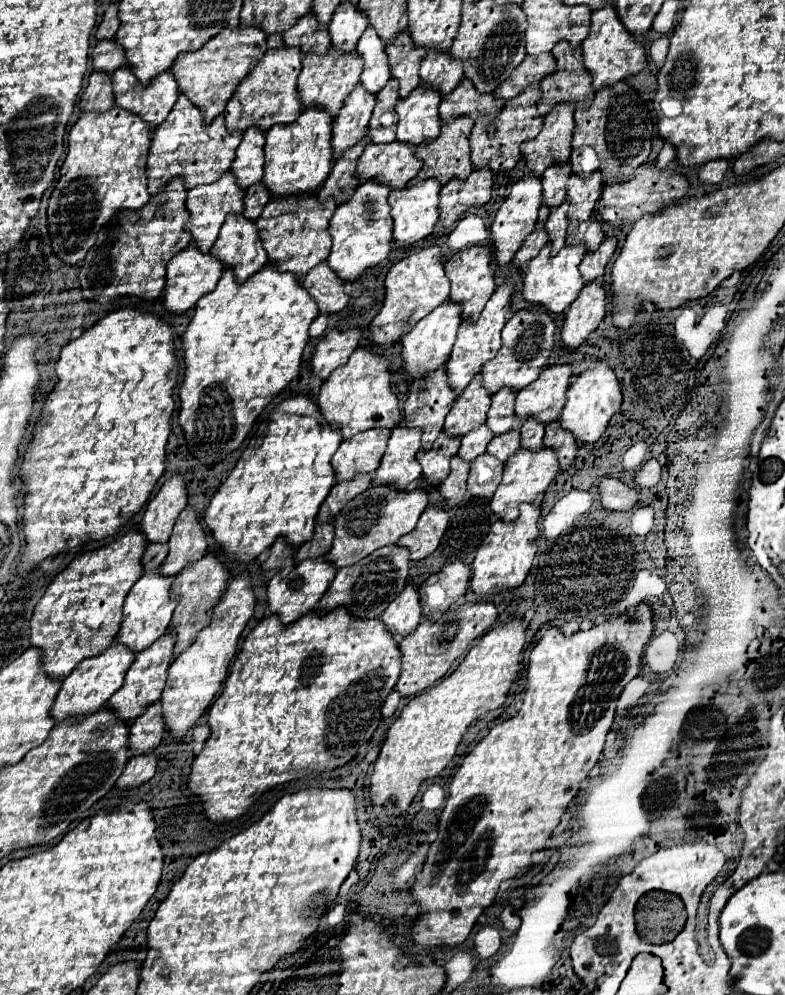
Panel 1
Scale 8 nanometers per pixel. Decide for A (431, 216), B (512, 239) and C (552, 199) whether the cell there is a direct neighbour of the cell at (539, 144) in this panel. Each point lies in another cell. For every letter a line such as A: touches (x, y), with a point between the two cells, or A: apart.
A: apart
B: touches (534, 174)
C: touches (553, 165)

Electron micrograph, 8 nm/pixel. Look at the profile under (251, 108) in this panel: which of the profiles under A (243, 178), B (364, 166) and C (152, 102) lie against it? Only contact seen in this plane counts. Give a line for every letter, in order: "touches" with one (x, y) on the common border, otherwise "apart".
A: touches (256, 127)
B: apart
C: apart

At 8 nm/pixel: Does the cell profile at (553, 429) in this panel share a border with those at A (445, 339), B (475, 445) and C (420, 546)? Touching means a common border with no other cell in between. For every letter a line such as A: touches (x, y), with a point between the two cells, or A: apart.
A: apart
B: apart
C: apart

